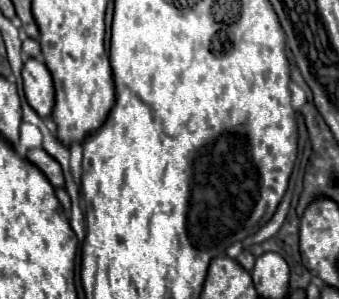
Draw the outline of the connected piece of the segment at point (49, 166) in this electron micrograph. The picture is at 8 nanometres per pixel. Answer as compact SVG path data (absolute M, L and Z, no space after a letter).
M30 149L26 153L26 159L38 167L46 177L48 181L54 185L54 187L64 187L64 177L62 177L62 169L60 165L44 151L44 149Z

